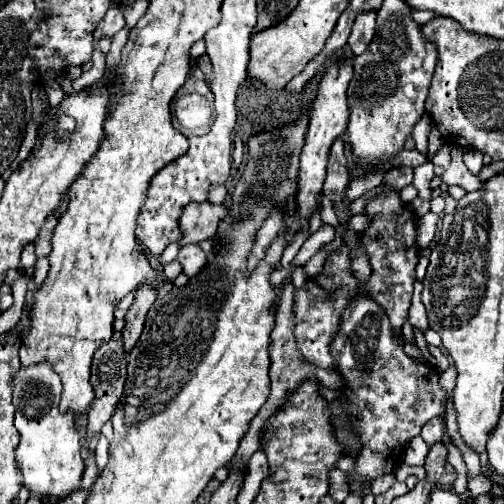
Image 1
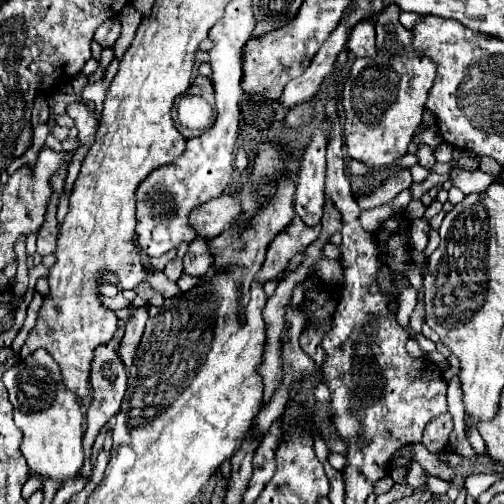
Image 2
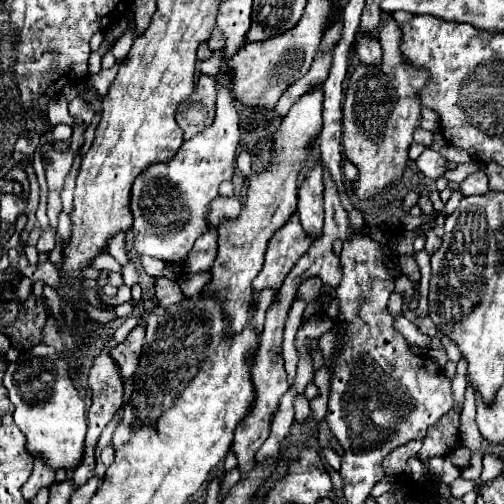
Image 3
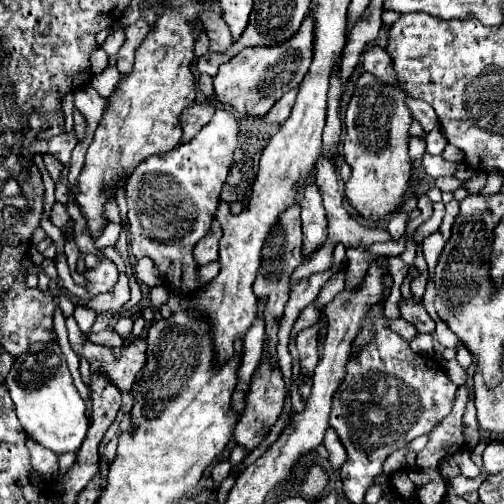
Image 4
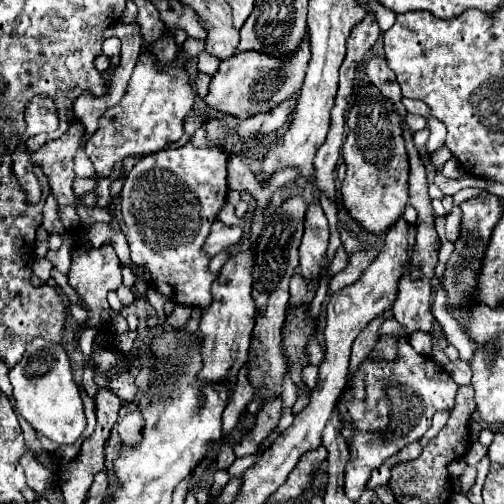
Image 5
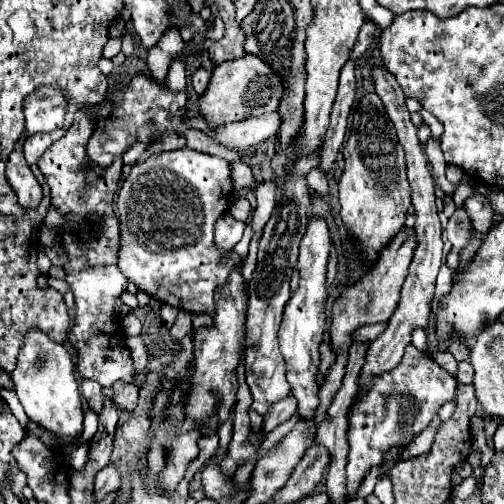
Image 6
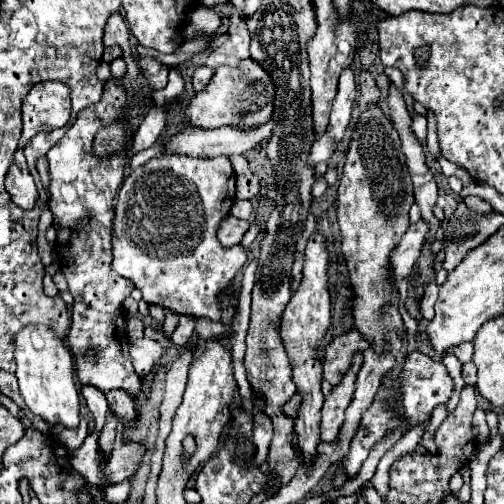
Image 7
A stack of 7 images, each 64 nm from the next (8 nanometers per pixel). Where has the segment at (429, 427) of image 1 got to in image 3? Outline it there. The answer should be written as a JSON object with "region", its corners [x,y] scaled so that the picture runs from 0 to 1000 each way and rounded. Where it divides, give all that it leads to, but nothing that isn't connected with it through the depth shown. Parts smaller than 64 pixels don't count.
{"region":[[[897,810],[897,817],[885,817],[865,845],[849,849],[829,909],[845,913],[857,905],[881,905],[897,897],[909,885],[909,845],[913,845],[913,817]]]}

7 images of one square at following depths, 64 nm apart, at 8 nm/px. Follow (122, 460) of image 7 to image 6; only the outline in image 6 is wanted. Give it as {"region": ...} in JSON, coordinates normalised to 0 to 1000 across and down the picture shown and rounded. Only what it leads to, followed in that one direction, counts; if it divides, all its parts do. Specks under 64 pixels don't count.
{"region":[[[218,921],[218,925],[202,929],[202,933],[190,940],[190,952],[187,952],[187,992],[190,992],[190,996],[206,992],[210,980],[234,972],[234,964],[238,964],[238,948],[234,948],[226,925]]]}

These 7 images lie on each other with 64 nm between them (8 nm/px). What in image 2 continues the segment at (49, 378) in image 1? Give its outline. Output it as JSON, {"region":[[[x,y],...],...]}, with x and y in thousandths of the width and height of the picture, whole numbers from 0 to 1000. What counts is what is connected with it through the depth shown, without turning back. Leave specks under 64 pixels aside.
{"region":[[[83,690],[63,698],[8,742],[8,766],[28,806],[28,837],[48,861],[40,897],[52,909],[60,944],[71,944],[83,956],[111,952],[119,960],[155,948],[167,917],[163,817],[151,786],[127,770],[107,710]]]}

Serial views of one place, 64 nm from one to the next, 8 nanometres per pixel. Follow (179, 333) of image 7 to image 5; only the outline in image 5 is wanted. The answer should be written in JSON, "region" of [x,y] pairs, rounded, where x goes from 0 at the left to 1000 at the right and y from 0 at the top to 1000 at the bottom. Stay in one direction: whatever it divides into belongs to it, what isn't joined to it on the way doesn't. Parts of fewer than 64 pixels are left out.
{"region":[[[349,603],[349,607],[345,607],[345,619],[341,619],[341,623],[333,623],[333,627],[329,627],[329,635],[341,635],[341,643],[345,643],[345,647],[361,647],[361,643],[369,643],[369,639],[373,639],[377,619],[381,619],[381,611],[377,611],[377,607]]]}

